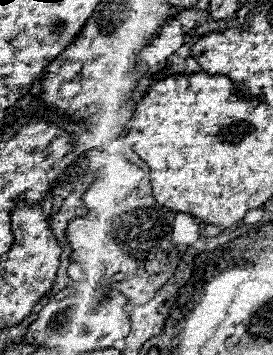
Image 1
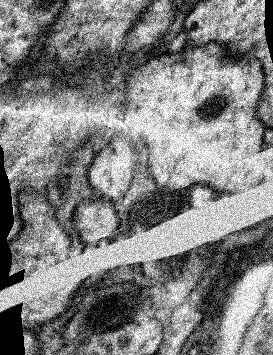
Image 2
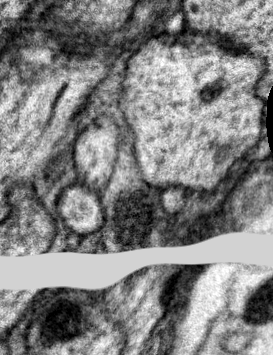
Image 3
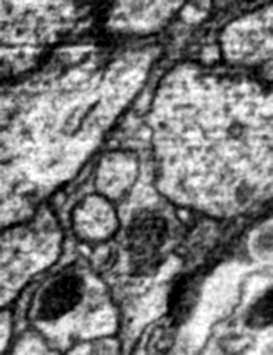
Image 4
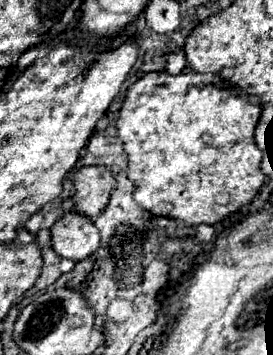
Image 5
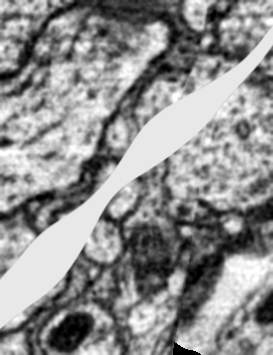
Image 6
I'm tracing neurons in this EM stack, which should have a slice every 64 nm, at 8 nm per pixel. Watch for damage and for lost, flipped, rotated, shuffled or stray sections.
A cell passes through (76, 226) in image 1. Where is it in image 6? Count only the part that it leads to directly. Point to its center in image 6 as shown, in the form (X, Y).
(103, 241)

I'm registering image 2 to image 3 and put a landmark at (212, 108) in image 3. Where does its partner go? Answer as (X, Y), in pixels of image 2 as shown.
(210, 129)

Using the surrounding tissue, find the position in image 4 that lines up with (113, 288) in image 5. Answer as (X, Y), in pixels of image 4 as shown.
(128, 277)

